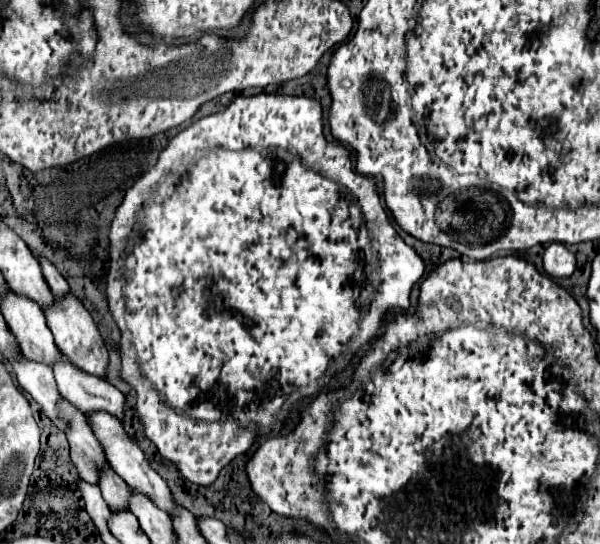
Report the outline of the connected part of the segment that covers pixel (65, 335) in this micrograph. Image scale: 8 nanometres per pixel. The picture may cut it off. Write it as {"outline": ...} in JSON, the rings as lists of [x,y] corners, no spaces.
{"outline":[[[67,293],[63,297],[53,297],[53,303],[43,309],[47,325],[55,337],[55,345],[59,347],[59,351],[69,357],[69,361],[75,361],[75,365],[79,365],[81,369],[85,369],[87,373],[93,373],[97,377],[105,377],[105,369],[109,363],[109,355],[107,349],[103,345],[103,339],[99,335],[99,329],[95,327],[89,311],[83,307],[83,303],[73,295]]]}

